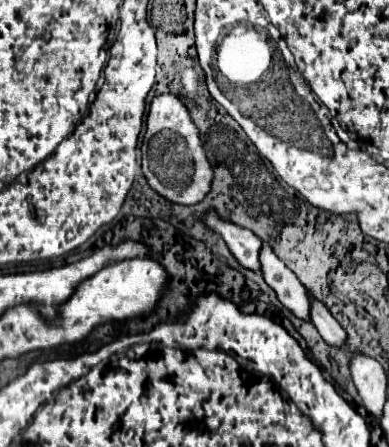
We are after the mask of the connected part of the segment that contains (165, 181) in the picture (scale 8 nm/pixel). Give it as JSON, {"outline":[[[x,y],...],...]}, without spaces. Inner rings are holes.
{"outline":[[[166,95],[154,97],[150,105],[148,129],[142,143],[142,173],[148,179],[148,185],[166,201],[196,205],[210,193],[214,171],[204,153],[198,127],[192,123],[186,105],[176,95]]]}

